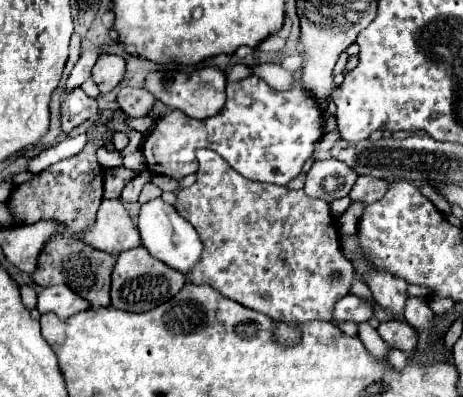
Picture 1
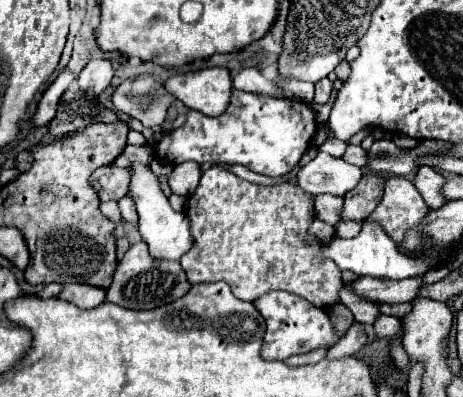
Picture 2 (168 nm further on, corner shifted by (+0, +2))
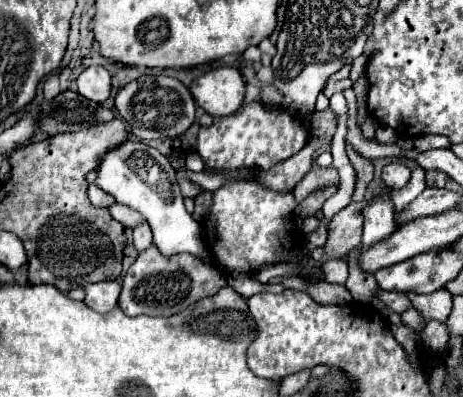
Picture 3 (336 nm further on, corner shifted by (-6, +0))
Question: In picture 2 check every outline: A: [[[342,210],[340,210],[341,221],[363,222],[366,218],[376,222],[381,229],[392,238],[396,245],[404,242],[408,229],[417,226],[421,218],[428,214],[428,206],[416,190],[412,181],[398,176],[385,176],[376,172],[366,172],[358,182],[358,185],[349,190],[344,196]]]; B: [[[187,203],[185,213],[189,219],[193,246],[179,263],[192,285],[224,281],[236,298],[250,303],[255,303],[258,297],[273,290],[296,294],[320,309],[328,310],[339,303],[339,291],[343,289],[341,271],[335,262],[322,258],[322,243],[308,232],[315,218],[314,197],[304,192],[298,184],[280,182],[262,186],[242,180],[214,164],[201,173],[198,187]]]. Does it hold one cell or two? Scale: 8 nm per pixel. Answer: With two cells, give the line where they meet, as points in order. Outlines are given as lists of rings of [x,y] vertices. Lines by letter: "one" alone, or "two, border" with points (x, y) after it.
A: two, border (387, 176), (382, 197), (369, 214), (369, 217)
B: one

